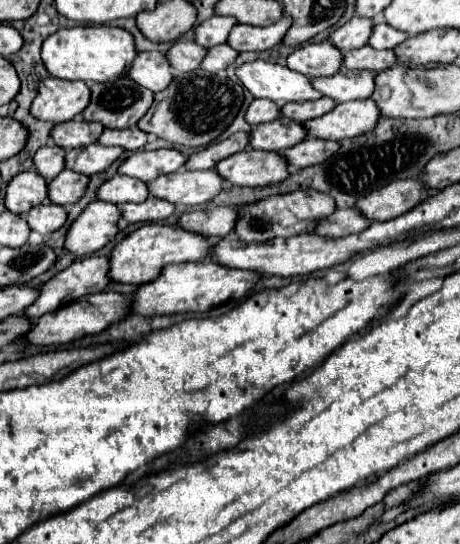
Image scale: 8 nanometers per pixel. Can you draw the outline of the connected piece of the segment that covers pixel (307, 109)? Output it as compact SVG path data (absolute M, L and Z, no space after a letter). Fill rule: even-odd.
M323 96L323 98L313 100L313 102L289 102L281 108L281 114L303 124L307 120L313 120L313 118L319 118L319 116L331 112L335 106L337 106L337 102Z

